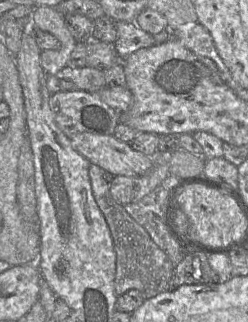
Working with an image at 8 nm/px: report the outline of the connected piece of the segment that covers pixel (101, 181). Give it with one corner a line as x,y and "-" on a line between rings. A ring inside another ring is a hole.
91,164
89,176
94,199
105,217
113,240
116,254
114,279
116,295
121,296
129,290
138,290
145,299
151,299
160,293
168,291
175,266
166,253
153,242
145,228
137,223
126,212
125,208
112,198
110,185
114,175
95,164

